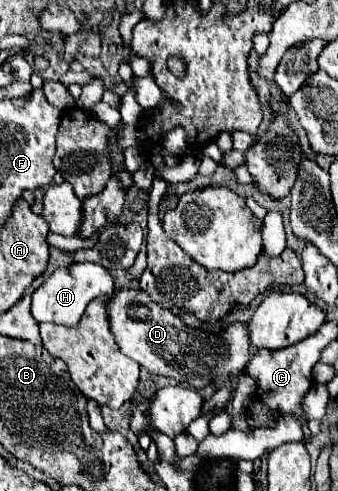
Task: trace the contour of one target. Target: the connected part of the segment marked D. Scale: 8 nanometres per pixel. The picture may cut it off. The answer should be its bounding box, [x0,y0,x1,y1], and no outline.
[107,288,249,390]

